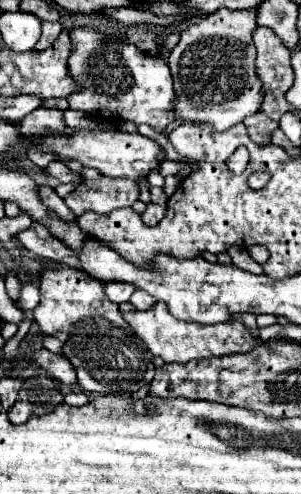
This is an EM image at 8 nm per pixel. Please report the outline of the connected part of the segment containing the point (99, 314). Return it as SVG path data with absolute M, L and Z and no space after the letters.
M46 268L40 278L42 302L34 310L34 320L44 336L56 336L64 344L64 356L78 372L78 386L84 392L132 394L154 380L152 354L122 318L130 304L114 304L104 294L104 284L86 272L72 268Z

